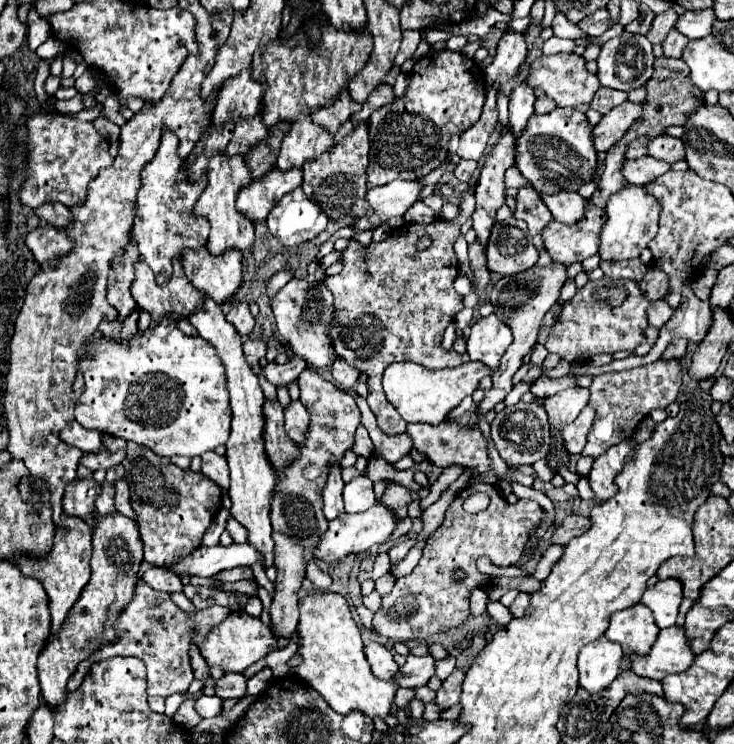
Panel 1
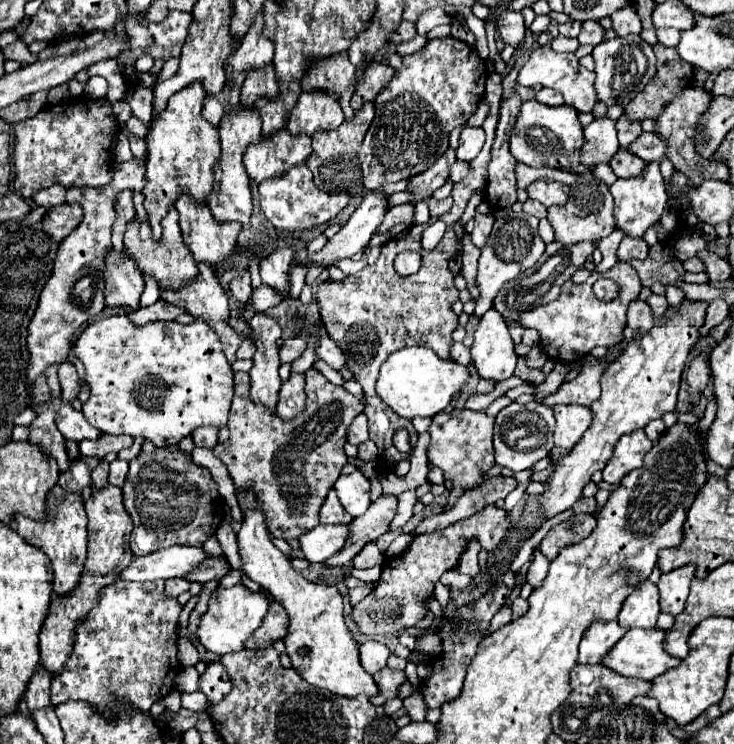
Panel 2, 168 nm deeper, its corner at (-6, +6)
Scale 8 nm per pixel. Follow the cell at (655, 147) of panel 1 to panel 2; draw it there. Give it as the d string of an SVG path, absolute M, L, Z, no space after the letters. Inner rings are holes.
M644 132L628 150L636 156L640 156L642 160L656 160L656 162L662 162L666 158L666 148L668 148L668 142L664 142L660 138L660 134L656 132Z

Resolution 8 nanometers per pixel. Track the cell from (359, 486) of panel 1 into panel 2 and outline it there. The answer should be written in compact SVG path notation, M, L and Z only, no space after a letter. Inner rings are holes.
M352 472L348 476L340 476L334 484L340 504L354 518L364 514L370 506L370 480L362 472Z

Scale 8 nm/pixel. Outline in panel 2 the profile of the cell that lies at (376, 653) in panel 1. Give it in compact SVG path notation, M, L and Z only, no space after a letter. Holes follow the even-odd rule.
M366 640L364 644L360 644L360 662L364 666L364 670L368 674L376 674L378 670L382 670L388 662L388 656L390 656L390 650L378 642L378 640Z

